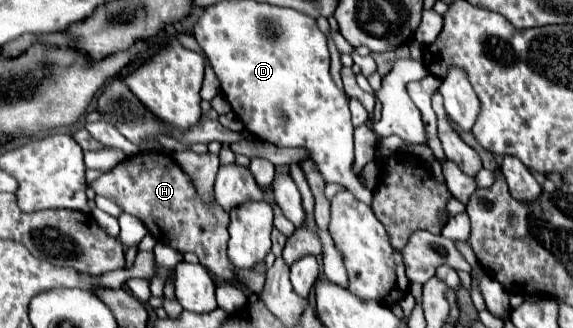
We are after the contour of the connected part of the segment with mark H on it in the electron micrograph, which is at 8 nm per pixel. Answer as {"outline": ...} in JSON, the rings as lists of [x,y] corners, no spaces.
{"outline":[[[153,150],[127,156],[119,162],[119,166],[101,174],[89,186],[99,196],[113,200],[123,212],[139,218],[153,238],[157,228],[157,242],[163,242],[181,254],[197,254],[199,262],[219,280],[243,286],[233,266],[227,264],[227,212],[219,210],[219,202],[215,202],[215,198],[205,202],[191,176],[171,156]]]}

